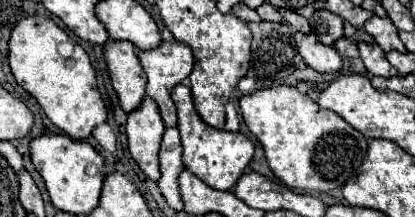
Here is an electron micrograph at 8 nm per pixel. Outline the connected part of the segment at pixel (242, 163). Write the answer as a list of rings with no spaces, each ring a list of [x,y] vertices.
[[[177,85],[173,87],[171,99],[177,107],[177,129],[181,133],[181,143],[183,143],[183,165],[187,171],[197,175],[203,183],[207,183],[213,189],[219,191],[229,191],[235,187],[237,179],[241,177],[243,169],[249,165],[253,157],[253,141],[245,137],[243,133],[231,133],[225,129],[213,129],[209,127],[195,111],[193,99],[189,93],[187,85]]]

